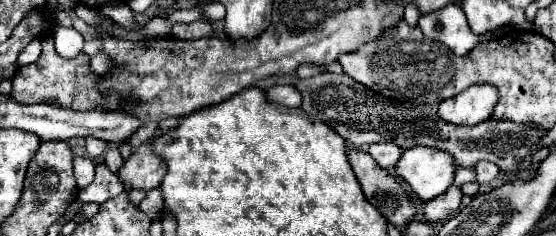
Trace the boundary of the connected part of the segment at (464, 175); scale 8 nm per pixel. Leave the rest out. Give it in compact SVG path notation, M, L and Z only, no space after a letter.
M458 167L454 183L464 185L464 183L472 183L472 181L476 181L476 173L474 173L474 171L476 171L474 167L470 167L470 169L462 169L462 167Z

